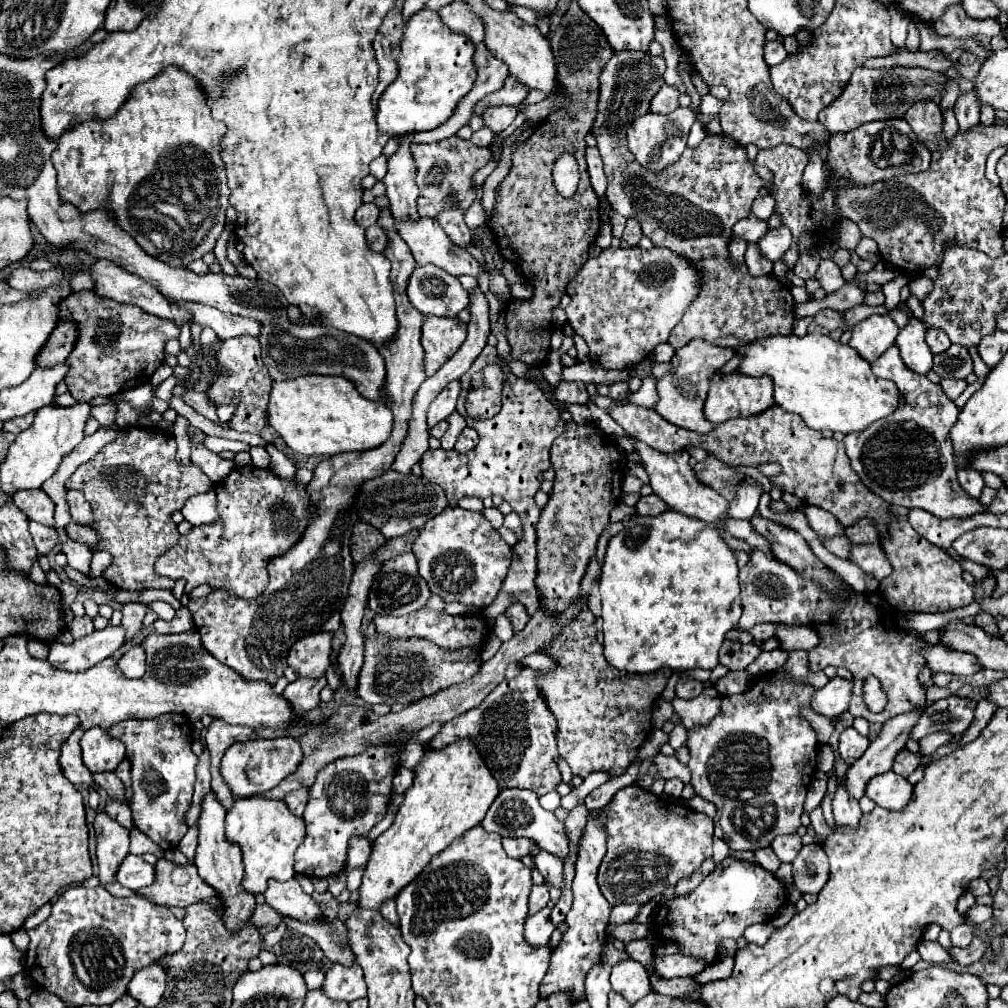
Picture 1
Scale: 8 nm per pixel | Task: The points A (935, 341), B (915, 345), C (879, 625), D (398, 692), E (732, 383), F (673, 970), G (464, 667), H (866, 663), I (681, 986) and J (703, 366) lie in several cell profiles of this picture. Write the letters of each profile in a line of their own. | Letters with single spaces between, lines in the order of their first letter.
A
B
C H
D G
E
F
I
J

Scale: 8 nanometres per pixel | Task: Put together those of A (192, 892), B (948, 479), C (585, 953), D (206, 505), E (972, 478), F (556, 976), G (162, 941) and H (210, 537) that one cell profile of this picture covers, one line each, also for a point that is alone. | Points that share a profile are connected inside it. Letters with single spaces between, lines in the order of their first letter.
A
B
C F
D
E
G
H

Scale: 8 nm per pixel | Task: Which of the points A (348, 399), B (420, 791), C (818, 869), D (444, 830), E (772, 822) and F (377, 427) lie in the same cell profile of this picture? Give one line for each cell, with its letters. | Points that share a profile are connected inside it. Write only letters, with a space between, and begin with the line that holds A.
A F
B D
C
E

